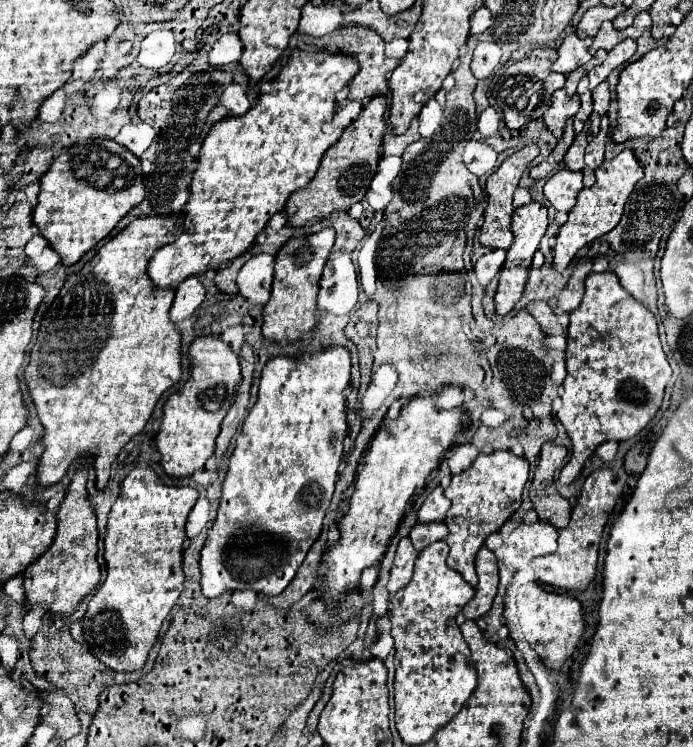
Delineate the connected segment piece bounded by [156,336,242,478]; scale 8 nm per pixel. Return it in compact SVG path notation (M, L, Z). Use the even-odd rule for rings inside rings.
M198 336L190 344L190 378L164 402L164 416L156 446L162 456L162 466L168 476L184 478L200 470L214 454L214 444L220 432L220 424L234 402L240 384L238 356L230 344L218 336Z

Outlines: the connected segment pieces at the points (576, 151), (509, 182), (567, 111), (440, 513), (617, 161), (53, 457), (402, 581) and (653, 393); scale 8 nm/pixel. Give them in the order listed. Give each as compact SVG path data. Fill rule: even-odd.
M578 134L574 138L574 144L570 146L570 150L564 156L564 162L570 170L582 170L584 168L584 148L586 148L586 144L588 144L588 140L586 140L584 134Z
M528 144L522 150L518 150L516 154L508 156L500 168L488 178L486 182L486 192L488 192L488 206L484 212L484 226L480 228L480 244L488 246L488 248L510 248L512 244L512 230L510 230L510 222L512 222L513 207L513 194L514 190L518 188L520 176L522 172L530 166L530 162L538 156L538 146L536 144Z
M556 90L552 94L552 104L544 114L544 122L548 126L548 130L556 136L562 138L564 132L564 124L568 118L572 118L580 108L580 96L568 96L564 90Z
M434 488L418 510L418 522L442 522L450 508L450 500L444 496L442 488Z
M630 148L622 150L616 158L606 160L600 164L600 168L596 170L596 184L592 188L582 188L576 196L576 204L574 208L568 212L568 220L566 224L562 224L560 234L556 236L556 246L554 246L554 268L558 272L564 272L570 264L570 260L574 258L574 254L586 246L588 242L600 238L602 234L610 232L622 218L624 212L624 204L628 200L628 196L632 194L636 182L644 176L642 166L638 164L634 152Z
M178 214L144 216L130 222L122 232L108 240L98 254L82 266L82 270L68 276L60 294L46 310L38 340L30 352L30 364L24 378L30 396L36 404L38 418L44 426L44 452L38 464L38 484L50 486L62 480L72 460L84 452L94 454L96 486L106 488L110 466L122 446L146 426L158 398L182 378L180 332L170 320L170 306L174 300L172 288L154 288L146 276L150 256L162 246L178 238Z
M402 538L394 556L394 564L390 570L390 582L388 582L388 592L396 594L398 590L402 590L404 586L408 586L410 578L412 578L412 568L414 568L414 560L416 560L418 552L414 550L410 538Z
M590 272L586 278L586 294L582 304L570 314L568 326L568 346L566 346L566 368L568 376L562 384L562 410L558 410L558 420L566 428L572 440L572 458L562 468L558 482L570 484L584 462L594 454L594 450L608 440L628 440L636 436L658 412L664 396L664 388L672 376L672 368L660 346L658 328L654 314L634 300L618 282L614 272Z

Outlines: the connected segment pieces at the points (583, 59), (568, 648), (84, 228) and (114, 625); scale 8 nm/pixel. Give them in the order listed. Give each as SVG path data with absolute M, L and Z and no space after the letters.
M568 34L558 48L558 60L552 64L554 72L568 74L578 66L584 66L592 56L588 48L592 46L592 38L578 38L576 34Z
M530 582L518 592L518 620L528 644L536 650L542 662L558 670L572 656L580 636L584 634L584 620L580 612L580 602L568 594L554 594L542 590L536 582Z
M100 138L92 140L90 146L74 144L54 160L50 170L40 178L40 196L32 212L32 222L36 224L40 234L50 242L50 246L58 252L62 264L72 266L102 238L106 238L112 232L112 228L120 222L120 218L126 216L128 210L140 204L142 200L144 200L144 178L140 160L124 146L118 144L118 148L114 148L112 140L102 142Z
M150 466L134 468L122 482L120 496L114 502L108 516L108 534L104 540L106 544L104 558L108 576L90 598L88 610L82 618L84 640L90 646L90 652L116 672L122 670L132 672L144 666L146 656L158 638L164 618L168 616L170 608L174 606L176 598L184 588L184 570L182 570L182 544L186 540L184 524L196 500L198 500L196 488L166 486L160 482L158 474Z

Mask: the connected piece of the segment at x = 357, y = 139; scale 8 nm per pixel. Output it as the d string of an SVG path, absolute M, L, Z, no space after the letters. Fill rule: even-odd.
M374 96L368 100L360 116L344 130L342 138L334 144L334 148L326 152L314 180L308 186L296 190L294 196L288 198L284 206L284 212L288 216L288 226L316 224L326 216L330 216L334 210L348 210L354 202L360 202L364 198L376 174L378 160L382 156L382 138L386 132L384 112L386 112L384 96Z

